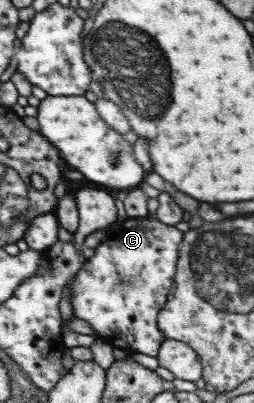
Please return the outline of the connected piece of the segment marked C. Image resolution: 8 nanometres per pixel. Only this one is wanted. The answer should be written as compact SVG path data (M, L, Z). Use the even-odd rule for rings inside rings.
M148 217L130 218L114 223L109 229L107 240L95 248L95 254L74 274L69 297L74 316L89 324L91 330L113 348L157 356L165 339L159 331L157 317L167 302L169 291L172 290L183 237L184 233L176 226L168 226Z

